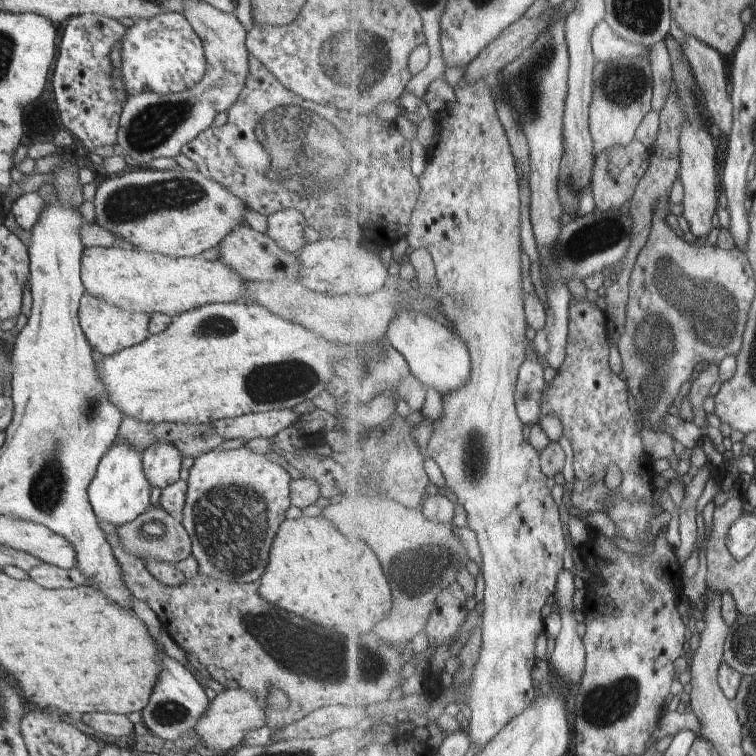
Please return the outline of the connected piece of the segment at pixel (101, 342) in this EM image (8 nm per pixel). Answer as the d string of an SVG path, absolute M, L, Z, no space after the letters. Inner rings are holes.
M86 292L80 299L77 317L92 350L96 350L96 352L100 352L104 356L110 356L119 353L125 348L140 344L151 335L148 330L148 324L150 324L149 314L128 312L122 310L122 308L110 306L106 302L102 302L102 300L98 300L96 296Z

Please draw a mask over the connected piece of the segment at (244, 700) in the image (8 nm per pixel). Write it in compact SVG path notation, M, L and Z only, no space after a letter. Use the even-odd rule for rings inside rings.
M229 688L210 700L206 714L196 722L194 732L197 734L197 739L204 744L204 748L220 754L238 746L250 730L266 726L268 718L266 718L264 710L266 707L262 708L250 692L240 690L240 688Z

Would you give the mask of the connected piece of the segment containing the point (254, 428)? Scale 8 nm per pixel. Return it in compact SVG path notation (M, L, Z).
M276 409L265 413L244 413L243 415L225 418L212 422L214 432L220 438L242 439L249 441L252 438L270 438L286 426L294 425L299 418L296 412L285 409Z

